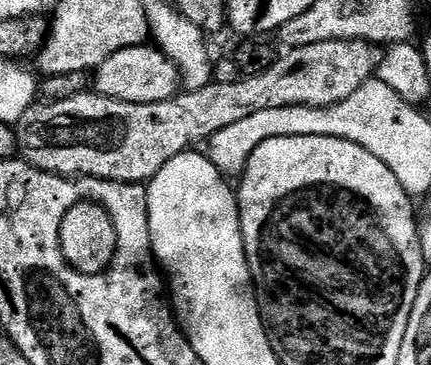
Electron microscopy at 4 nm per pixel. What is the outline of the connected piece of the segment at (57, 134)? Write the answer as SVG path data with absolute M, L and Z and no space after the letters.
M325 40L321 44L305 44L305 48L288 49L280 53L273 68L265 68L260 74L248 74L238 82L212 80L200 90L187 90L157 104L129 104L125 100L104 98L98 92L86 92L57 101L36 101L17 123L19 149L22 157L31 165L50 174L98 178L104 182L150 183L152 178L178 154L188 153L200 142L206 143L221 128L237 124L253 112L265 112L265 108L286 106L332 106L349 100L357 88L376 77L381 50L376 43L361 40Z

